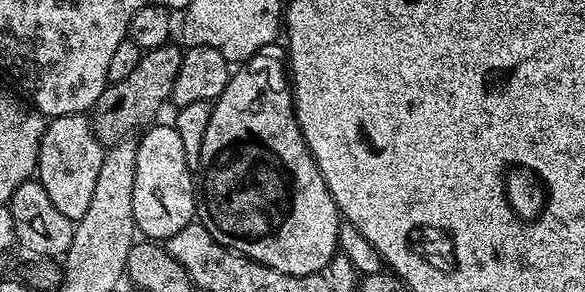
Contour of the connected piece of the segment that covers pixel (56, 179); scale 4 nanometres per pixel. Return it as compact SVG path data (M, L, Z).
M86 116L52 117L46 122L40 141L37 180L45 187L49 199L53 199L57 211L61 211L61 215L70 221L81 220L92 202L104 152L104 146L95 138Z

